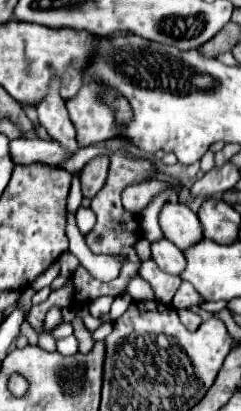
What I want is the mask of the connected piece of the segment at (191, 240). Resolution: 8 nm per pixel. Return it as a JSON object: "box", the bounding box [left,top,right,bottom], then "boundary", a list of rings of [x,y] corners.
{"box":[160,203,204,251],"boundary":[[[166,203],[162,207],[160,227],[166,239],[172,241],[182,251],[196,245],[204,237],[200,219],[182,203]]]}

